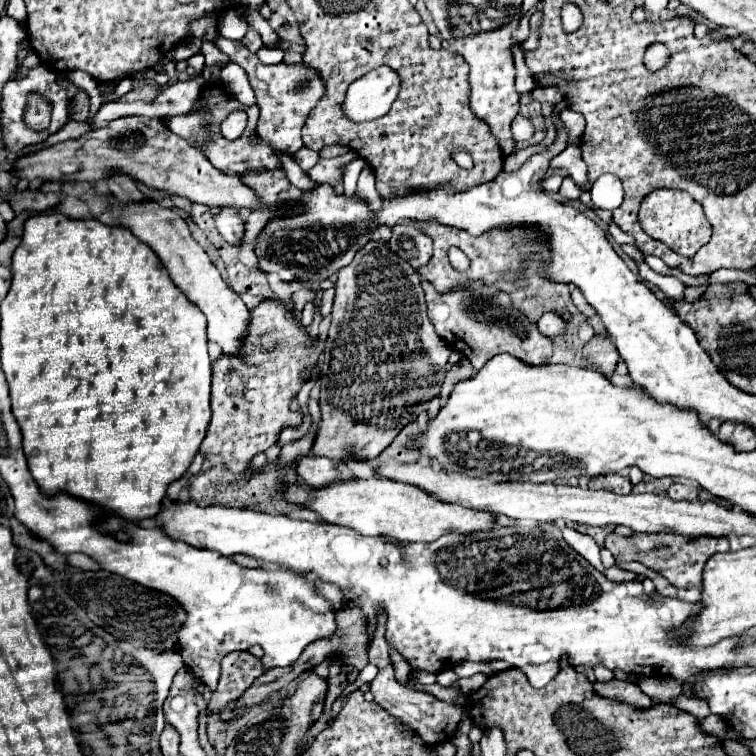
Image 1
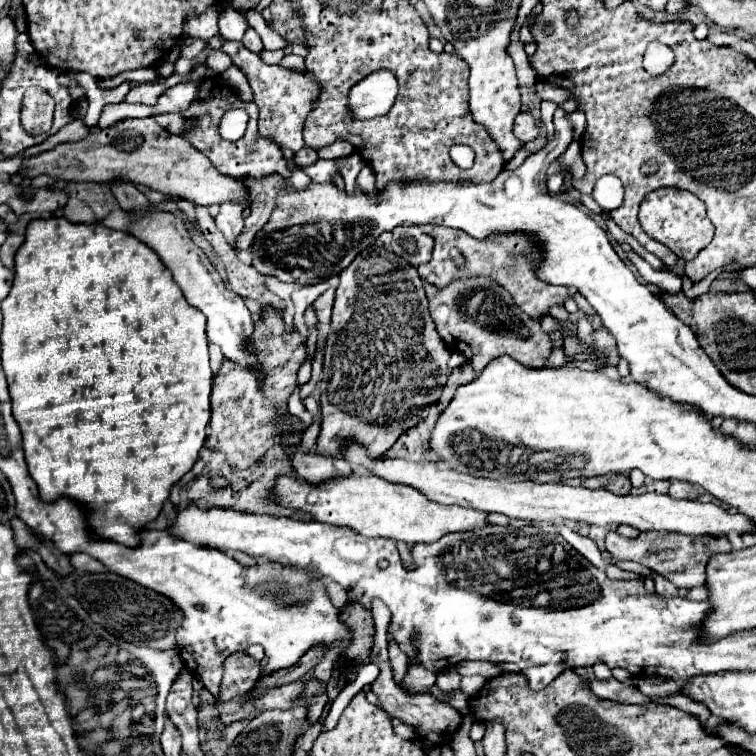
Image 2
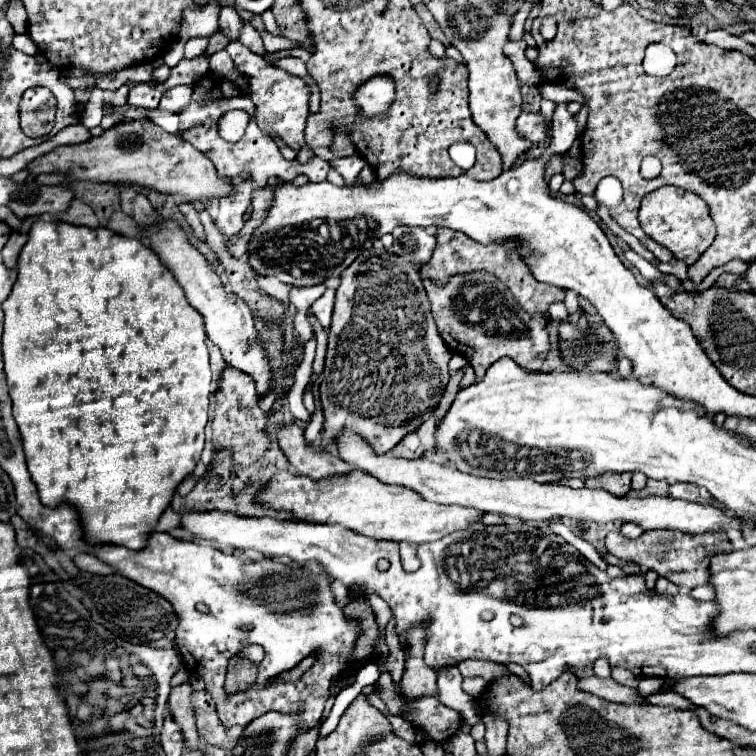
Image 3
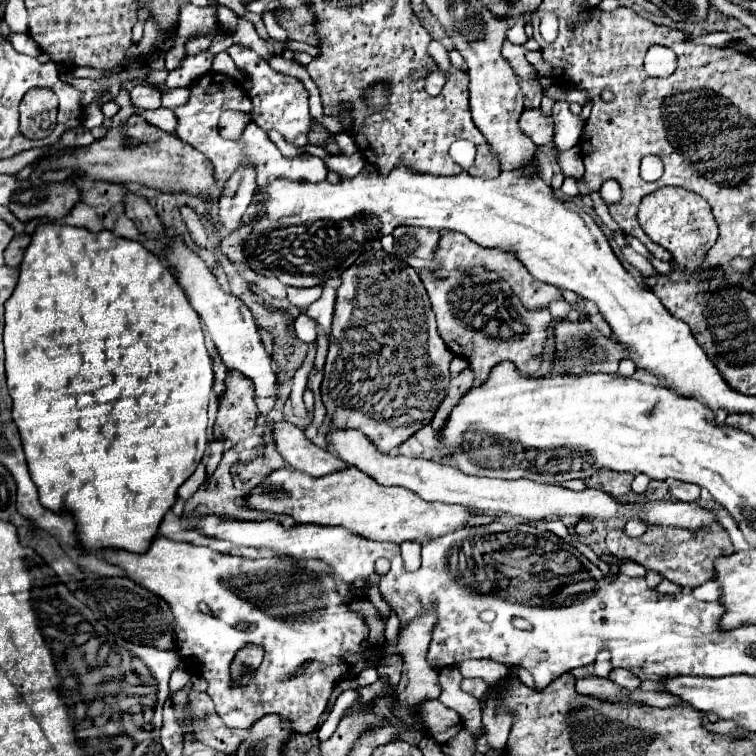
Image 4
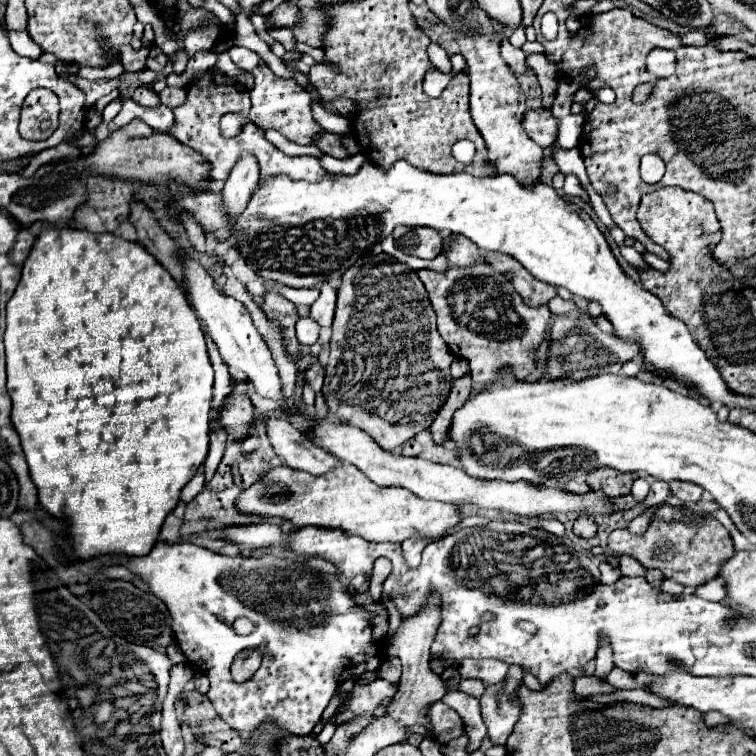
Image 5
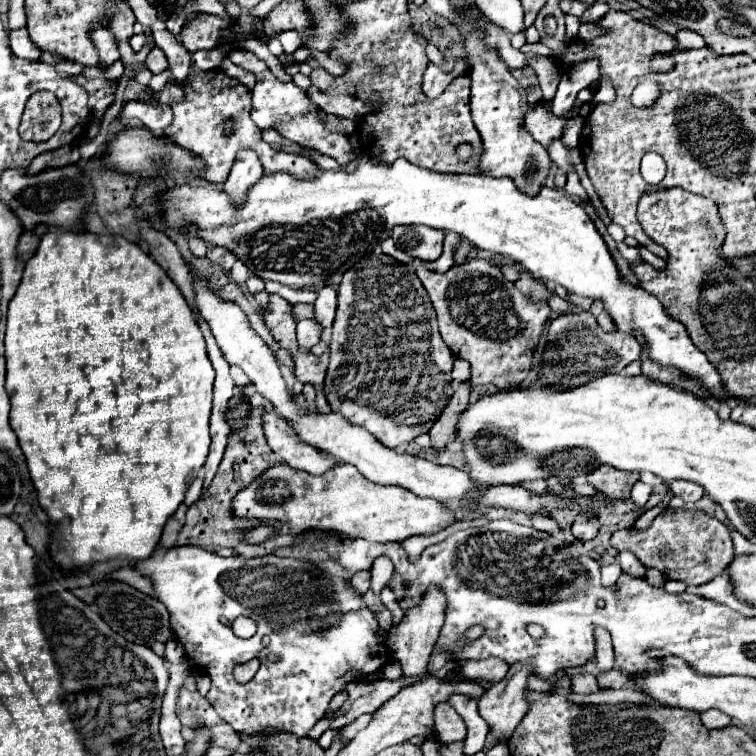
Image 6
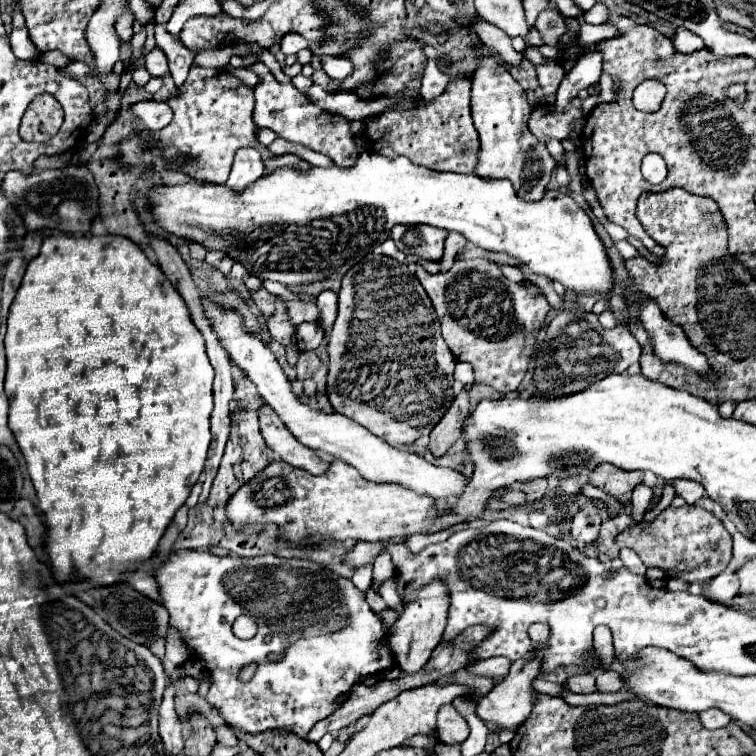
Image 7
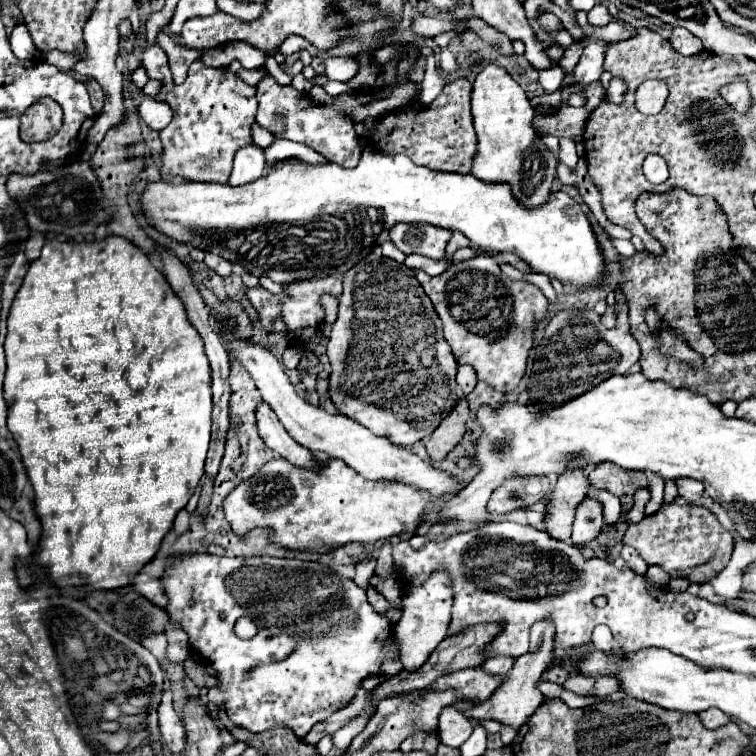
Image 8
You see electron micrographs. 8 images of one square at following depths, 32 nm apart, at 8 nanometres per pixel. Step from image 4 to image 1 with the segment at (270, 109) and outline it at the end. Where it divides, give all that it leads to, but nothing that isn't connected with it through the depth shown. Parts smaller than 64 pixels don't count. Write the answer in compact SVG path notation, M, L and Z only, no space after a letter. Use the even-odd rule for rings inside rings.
M218 36L216 46L220 50L224 50L224 54L228 54L230 61L240 64L250 78L250 84L256 92L256 104L260 108L260 120L256 126L258 136L264 142L268 142L272 148L294 156L302 148L300 130L308 118L308 112L324 96L326 82L320 78L320 74L314 68L308 68L304 62L302 64L280 62L274 66L266 66L266 64L258 62L256 54L248 48L244 48L238 40L228 40L228 38ZM298 86L304 86L304 90L300 90Z

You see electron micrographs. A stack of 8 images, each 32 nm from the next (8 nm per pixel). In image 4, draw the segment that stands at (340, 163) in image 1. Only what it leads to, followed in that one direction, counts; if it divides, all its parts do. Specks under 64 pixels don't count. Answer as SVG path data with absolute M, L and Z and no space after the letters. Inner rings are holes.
M208 72L204 74L196 84L204 86L204 90L192 90L192 98L188 102L188 106L182 106L180 110L176 110L174 114L178 116L178 128L176 128L176 136L194 146L196 150L200 150L212 164L214 164L214 176L218 180L228 180L242 164L250 162L256 170L256 181L259 188L265 187L270 180L274 178L290 178L290 180L308 180L308 182L322 182L328 174L328 168L324 164L322 158L316 156L308 156L308 158L294 158L288 160L280 154L280 150L276 148L276 144L268 138L268 134L264 130L260 130L254 122L250 122L242 134L240 140L232 142L232 140L224 140L218 134L218 118L224 110L242 110L246 114L252 112L252 102L248 98L248 92L242 90L242 86L224 76L224 74L214 74Z

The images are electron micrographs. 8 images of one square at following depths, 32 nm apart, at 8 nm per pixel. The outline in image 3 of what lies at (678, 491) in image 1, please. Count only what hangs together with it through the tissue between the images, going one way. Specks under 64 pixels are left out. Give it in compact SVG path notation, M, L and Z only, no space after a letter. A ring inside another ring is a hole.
M686 482L670 484L670 496L672 498L682 498L682 500L698 500L698 486L696 484L686 484Z

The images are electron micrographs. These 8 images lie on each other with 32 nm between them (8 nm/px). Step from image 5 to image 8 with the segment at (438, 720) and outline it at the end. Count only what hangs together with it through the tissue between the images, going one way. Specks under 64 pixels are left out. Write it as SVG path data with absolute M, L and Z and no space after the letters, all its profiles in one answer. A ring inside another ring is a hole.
M446 706L438 718L438 738L446 746L460 748L472 734L472 724L454 706Z

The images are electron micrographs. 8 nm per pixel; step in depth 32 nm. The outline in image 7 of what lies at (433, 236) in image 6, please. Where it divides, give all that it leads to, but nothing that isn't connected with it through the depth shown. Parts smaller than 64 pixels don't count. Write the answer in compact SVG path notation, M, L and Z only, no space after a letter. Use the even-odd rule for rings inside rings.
M394 226L390 238L404 254L420 256L424 260L440 260L448 232L432 226Z

